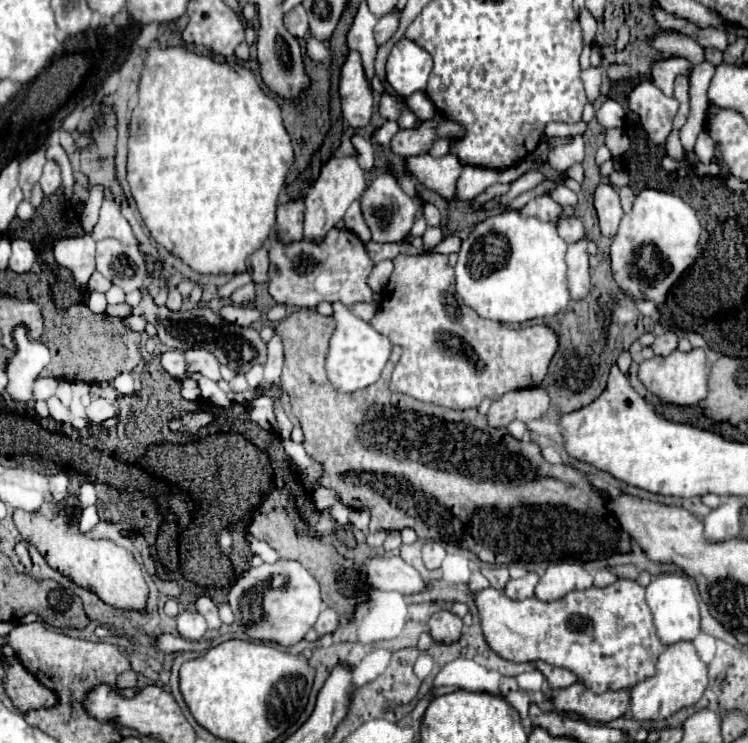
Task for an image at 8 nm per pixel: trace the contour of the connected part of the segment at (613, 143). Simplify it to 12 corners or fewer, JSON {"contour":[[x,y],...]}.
{"contour":[[623,128],[605,130],[605,144],[613,156],[629,150]]}

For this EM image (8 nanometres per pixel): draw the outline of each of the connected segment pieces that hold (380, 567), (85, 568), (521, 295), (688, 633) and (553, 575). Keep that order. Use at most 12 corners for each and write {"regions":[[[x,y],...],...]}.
{"regions":[[[397,556],[361,568],[377,590],[419,594],[427,580]],[[77,500],[15,510],[53,570],[113,608],[145,614],[133,554],[77,530]],[[519,212],[465,238],[457,294],[523,324],[569,304],[567,244]],[[659,574],[647,604],[663,646],[693,642],[699,590],[687,575]],[[553,564],[535,596],[553,602],[587,590],[593,576],[581,564]]]}

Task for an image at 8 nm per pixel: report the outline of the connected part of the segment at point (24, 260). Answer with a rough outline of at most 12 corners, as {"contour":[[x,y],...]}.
{"contour":[[13,240],[9,268],[29,272],[38,258],[27,240]]}

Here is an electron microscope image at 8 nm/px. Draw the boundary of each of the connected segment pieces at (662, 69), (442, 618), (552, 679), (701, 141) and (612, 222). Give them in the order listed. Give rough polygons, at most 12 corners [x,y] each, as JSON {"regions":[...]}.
{"regions":[[[685,58],[655,60],[651,64],[653,84],[673,96],[673,82],[689,74]],[[447,610],[429,618],[429,634],[439,644],[457,642],[461,618]],[[541,660],[533,666],[547,678],[551,690],[577,682],[573,672]],[[707,130],[699,134],[695,154],[705,164],[713,162],[713,140]],[[599,184],[595,210],[603,236],[613,238],[623,218],[619,194]]]}

